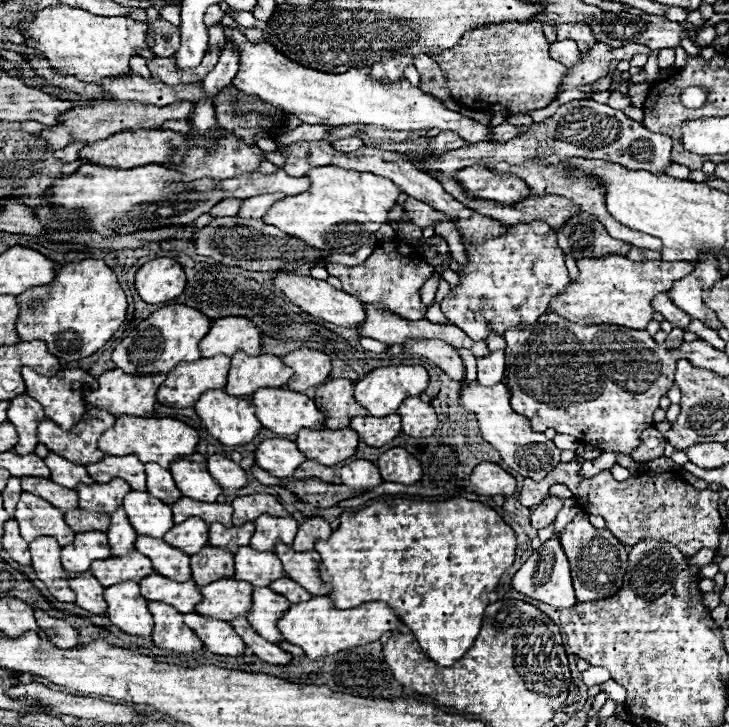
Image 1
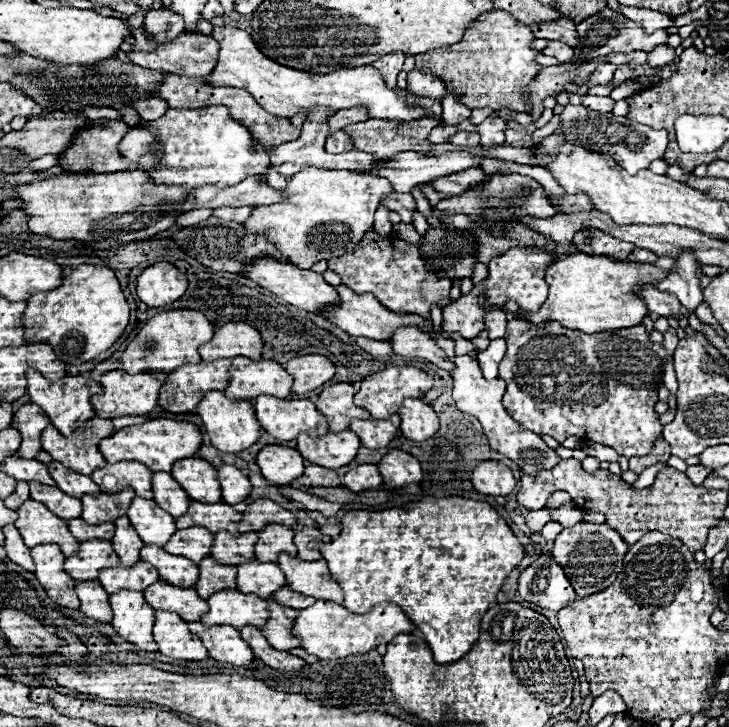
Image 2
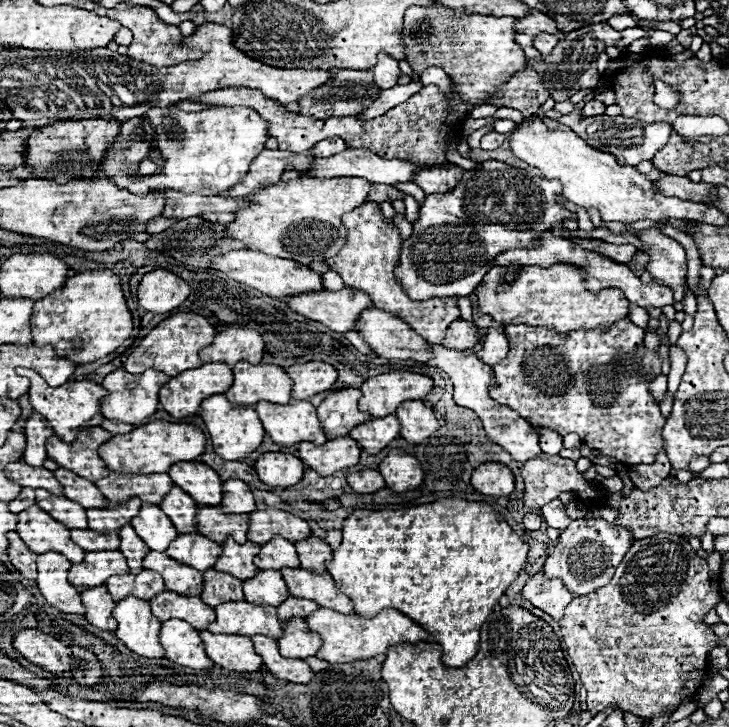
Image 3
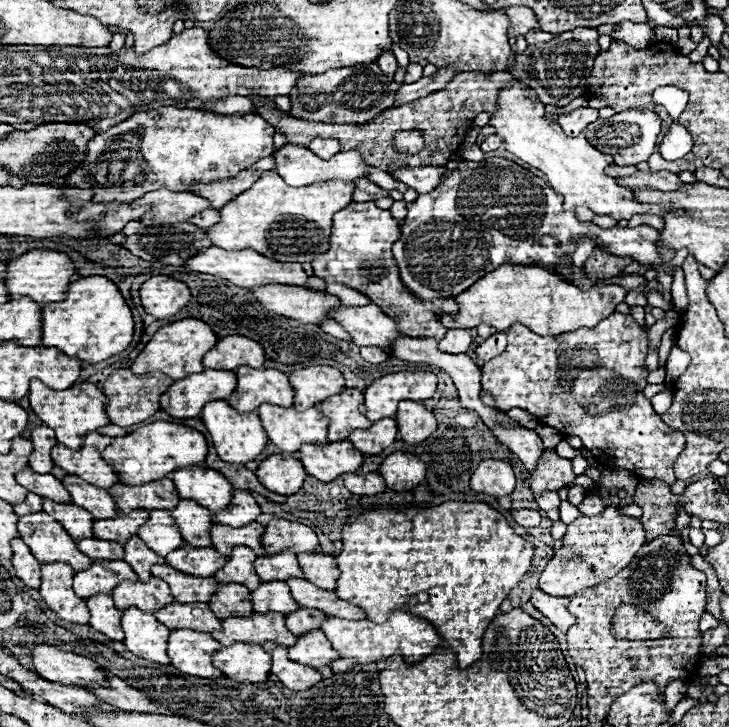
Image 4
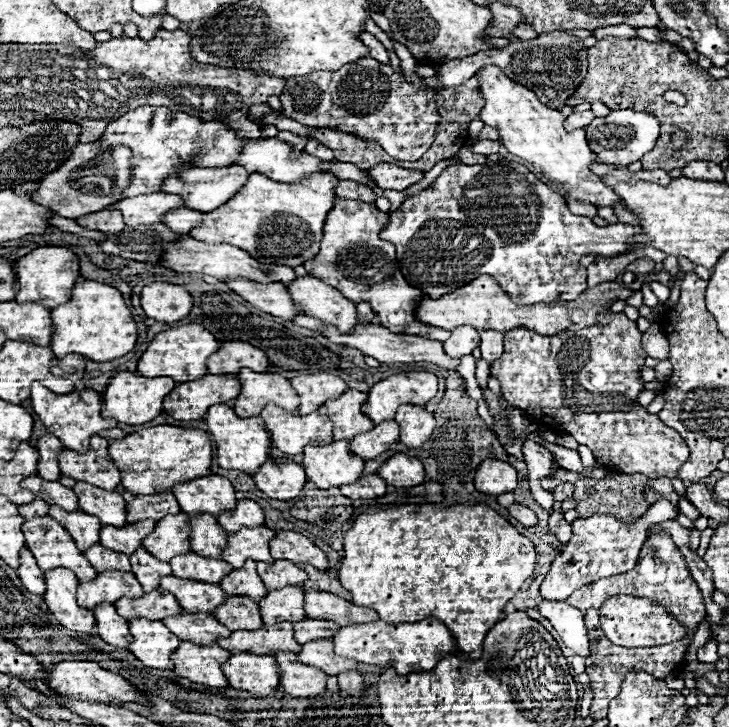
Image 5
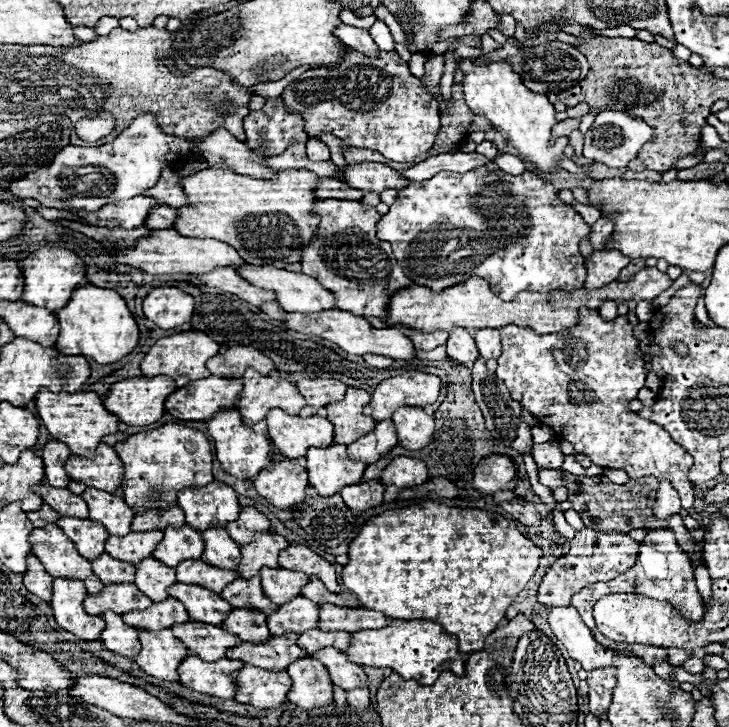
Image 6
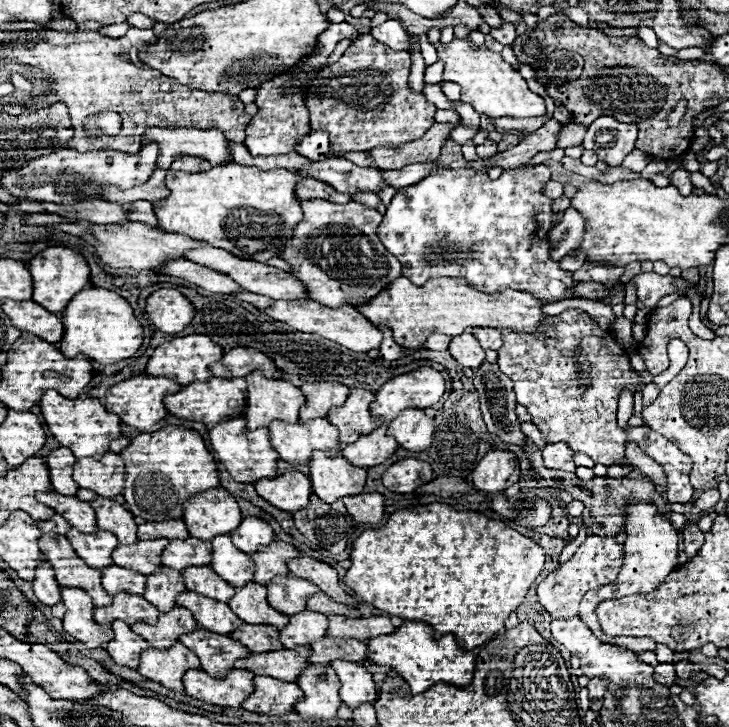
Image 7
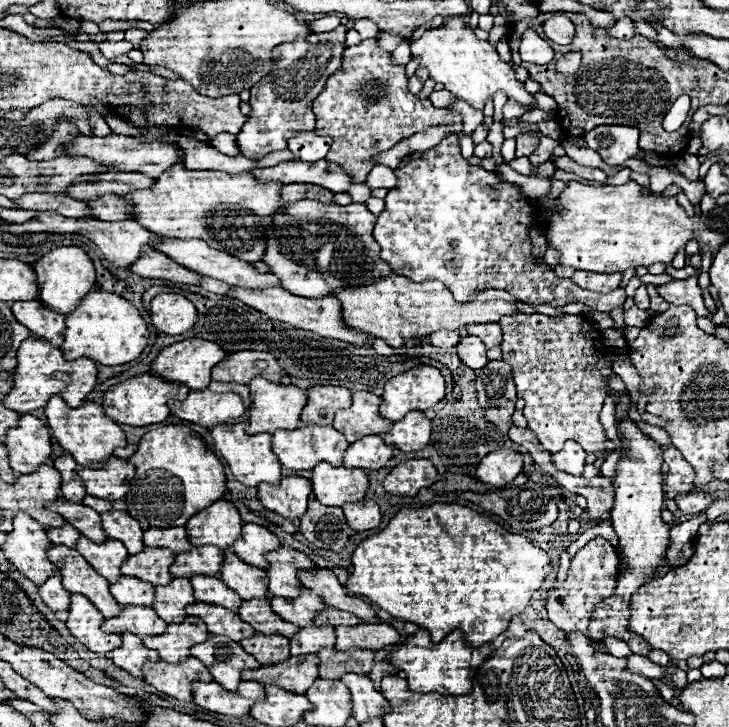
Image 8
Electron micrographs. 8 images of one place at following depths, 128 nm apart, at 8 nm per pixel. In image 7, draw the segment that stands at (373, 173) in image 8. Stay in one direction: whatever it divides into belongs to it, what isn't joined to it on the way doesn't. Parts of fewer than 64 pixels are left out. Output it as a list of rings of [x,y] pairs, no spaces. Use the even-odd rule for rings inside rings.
[[[420,162],[420,164],[400,168],[400,170],[382,170],[382,178],[384,182],[388,182],[388,186],[404,188],[404,186],[412,186],[420,182],[420,178],[424,178],[432,170],[436,170],[434,162]]]

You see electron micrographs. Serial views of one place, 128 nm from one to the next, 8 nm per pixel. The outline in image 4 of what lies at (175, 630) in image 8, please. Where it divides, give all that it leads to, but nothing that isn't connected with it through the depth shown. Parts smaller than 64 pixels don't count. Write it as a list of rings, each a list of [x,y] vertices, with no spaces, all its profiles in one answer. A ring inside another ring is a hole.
[[[152,576],[148,582],[120,582],[114,588],[112,598],[120,610],[124,610],[124,606],[136,606],[140,610],[148,610],[150,614],[174,600],[168,584],[156,576]]]

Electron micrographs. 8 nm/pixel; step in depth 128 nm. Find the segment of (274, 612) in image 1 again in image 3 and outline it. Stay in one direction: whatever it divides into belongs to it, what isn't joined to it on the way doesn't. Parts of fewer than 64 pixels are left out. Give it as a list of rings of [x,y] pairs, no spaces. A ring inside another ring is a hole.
[[[294,618],[284,626],[284,634],[278,640],[280,646],[280,654],[284,658],[300,658],[306,660],[310,656],[316,656],[322,642],[318,634],[312,634],[312,630],[308,630],[308,624],[300,618]]]

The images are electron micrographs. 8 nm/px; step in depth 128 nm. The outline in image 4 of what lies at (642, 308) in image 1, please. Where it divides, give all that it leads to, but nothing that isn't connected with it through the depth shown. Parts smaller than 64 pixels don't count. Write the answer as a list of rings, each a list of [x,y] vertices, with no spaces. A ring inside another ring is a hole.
[[[504,264],[480,278],[480,282],[474,282],[474,286],[464,290],[464,294],[458,294],[458,314],[440,316],[440,322],[448,330],[486,324],[500,332],[506,332],[512,324],[520,322],[540,336],[558,336],[578,328],[594,328],[600,320],[614,312],[616,304],[620,304],[624,296],[626,290],[622,286],[598,286],[588,292],[580,292],[576,286],[560,280],[544,268]]]

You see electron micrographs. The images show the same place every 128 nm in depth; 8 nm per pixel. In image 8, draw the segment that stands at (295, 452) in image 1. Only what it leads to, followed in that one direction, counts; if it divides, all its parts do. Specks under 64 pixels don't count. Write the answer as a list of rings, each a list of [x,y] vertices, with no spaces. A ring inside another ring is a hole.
[[[288,476],[280,484],[260,484],[258,500],[262,506],[286,520],[298,520],[306,514],[312,484],[300,476]]]

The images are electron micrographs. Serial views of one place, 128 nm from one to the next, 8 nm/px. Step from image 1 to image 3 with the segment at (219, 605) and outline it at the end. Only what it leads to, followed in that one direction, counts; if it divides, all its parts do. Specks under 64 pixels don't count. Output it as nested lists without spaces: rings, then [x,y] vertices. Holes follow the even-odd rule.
[[[224,602],[216,606],[216,622],[208,626],[214,634],[242,634],[242,636],[270,636],[274,640],[282,634],[282,624],[276,618],[274,606],[256,606],[250,602]]]

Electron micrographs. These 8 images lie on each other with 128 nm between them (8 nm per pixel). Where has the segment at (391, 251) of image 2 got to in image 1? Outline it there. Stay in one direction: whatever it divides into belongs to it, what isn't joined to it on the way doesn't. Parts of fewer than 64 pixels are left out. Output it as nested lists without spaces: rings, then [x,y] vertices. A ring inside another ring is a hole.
[[[400,240],[380,242],[364,264],[360,266],[328,264],[326,270],[330,272],[330,276],[340,278],[342,290],[360,298],[360,302],[382,304],[384,308],[406,320],[422,320],[426,314],[426,306],[420,300],[420,288],[428,278],[432,278],[434,266],[424,262],[424,258],[412,244],[404,244]]]

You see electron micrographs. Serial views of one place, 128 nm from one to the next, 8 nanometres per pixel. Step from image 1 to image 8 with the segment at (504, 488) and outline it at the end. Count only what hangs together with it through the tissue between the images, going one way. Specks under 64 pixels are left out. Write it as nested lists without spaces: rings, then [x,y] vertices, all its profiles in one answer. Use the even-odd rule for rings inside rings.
[[[496,450],[486,454],[478,468],[476,468],[476,480],[490,484],[494,488],[508,486],[518,474],[522,472],[522,454],[516,450]]]

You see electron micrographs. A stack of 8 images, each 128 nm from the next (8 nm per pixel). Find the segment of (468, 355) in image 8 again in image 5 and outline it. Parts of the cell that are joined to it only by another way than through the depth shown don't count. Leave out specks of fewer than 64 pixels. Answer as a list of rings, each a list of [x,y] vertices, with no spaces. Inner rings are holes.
[[[460,326],[456,330],[452,330],[452,336],[448,338],[448,342],[444,342],[444,350],[450,358],[462,358],[472,354],[472,350],[478,346],[480,336],[472,326]]]

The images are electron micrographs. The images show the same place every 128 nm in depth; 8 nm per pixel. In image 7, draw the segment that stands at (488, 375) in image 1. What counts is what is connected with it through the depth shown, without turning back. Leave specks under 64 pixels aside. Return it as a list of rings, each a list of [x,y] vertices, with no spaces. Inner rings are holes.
[[[472,328],[468,332],[478,338],[482,348],[498,350],[502,346],[502,338],[500,338],[500,330],[498,328]]]

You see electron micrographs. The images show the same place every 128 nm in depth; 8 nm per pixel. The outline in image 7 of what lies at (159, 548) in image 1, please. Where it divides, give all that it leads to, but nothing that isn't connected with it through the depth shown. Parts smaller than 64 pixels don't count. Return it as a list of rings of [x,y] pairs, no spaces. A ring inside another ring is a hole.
[[[192,592],[180,594],[178,606],[190,610],[196,622],[204,626],[204,630],[212,630],[216,634],[228,636],[232,634],[232,630],[236,630],[236,626],[240,626],[240,618],[228,608],[228,604],[216,602],[212,598],[204,598],[200,594],[192,594]]]

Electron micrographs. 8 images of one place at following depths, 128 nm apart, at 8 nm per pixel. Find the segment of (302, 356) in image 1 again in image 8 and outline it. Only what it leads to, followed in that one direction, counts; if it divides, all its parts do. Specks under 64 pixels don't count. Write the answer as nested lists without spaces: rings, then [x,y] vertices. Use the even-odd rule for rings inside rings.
[[[312,386],[308,390],[308,404],[302,410],[304,424],[332,424],[336,410],[352,404],[352,392],[342,386]]]

